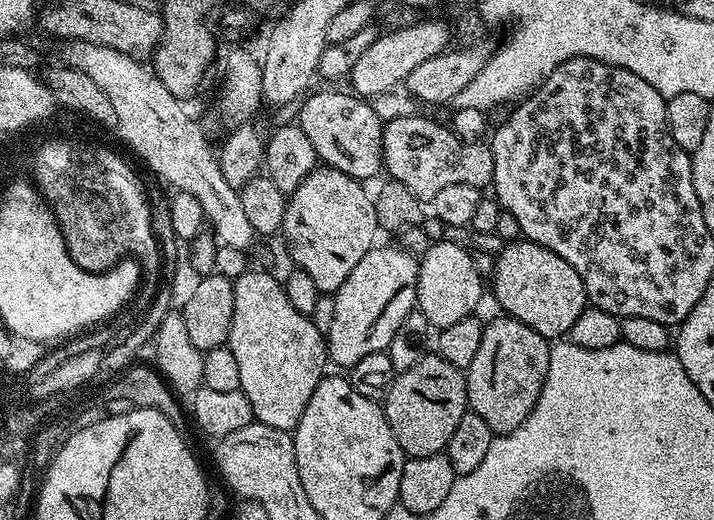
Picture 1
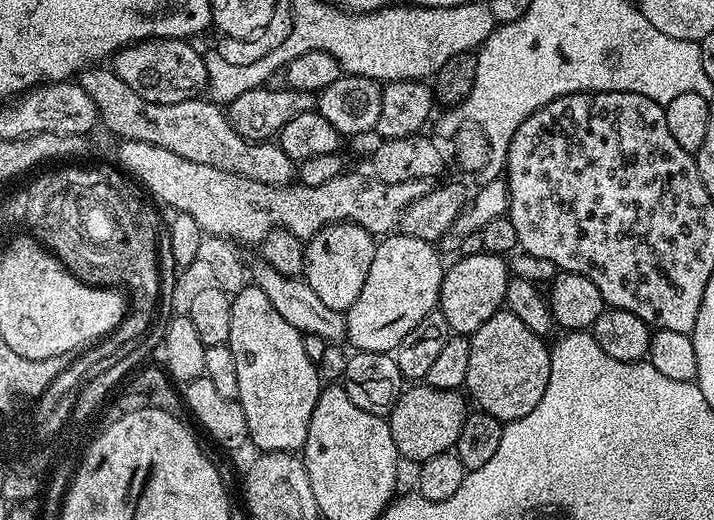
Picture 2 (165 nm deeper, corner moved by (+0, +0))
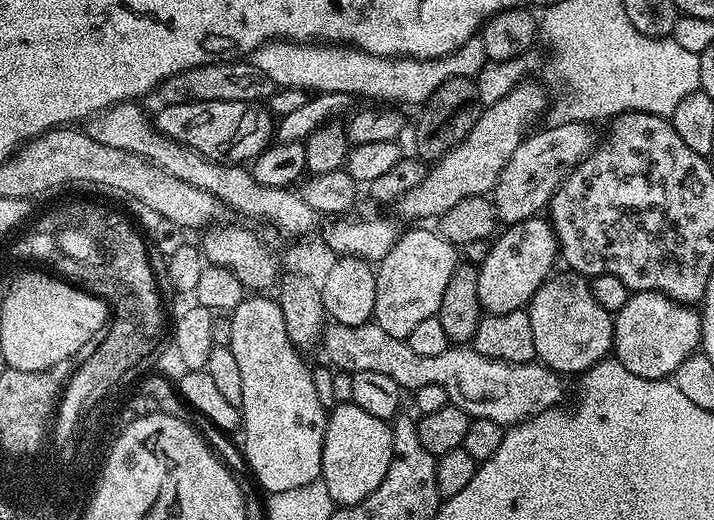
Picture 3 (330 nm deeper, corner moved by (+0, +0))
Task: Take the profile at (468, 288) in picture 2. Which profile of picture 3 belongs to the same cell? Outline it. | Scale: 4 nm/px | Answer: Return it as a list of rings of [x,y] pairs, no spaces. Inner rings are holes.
[[[534,215],[528,220],[507,225],[503,231],[491,241],[489,253],[478,265],[478,302],[490,316],[527,309],[538,286],[553,275],[556,260],[558,264],[556,236],[547,219]]]

